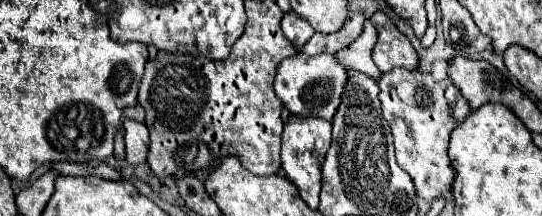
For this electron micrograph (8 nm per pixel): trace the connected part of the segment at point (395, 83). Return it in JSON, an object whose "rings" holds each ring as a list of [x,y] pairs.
{"rings":[[[394,68],[382,74],[380,82],[380,102],[384,118],[388,120],[394,136],[396,160],[414,178],[418,196],[434,200],[438,196],[450,196],[450,186],[454,180],[454,170],[448,158],[448,136],[456,122],[450,118],[448,102],[444,98],[442,86],[432,78],[432,74],[422,74],[420,70]]]}

